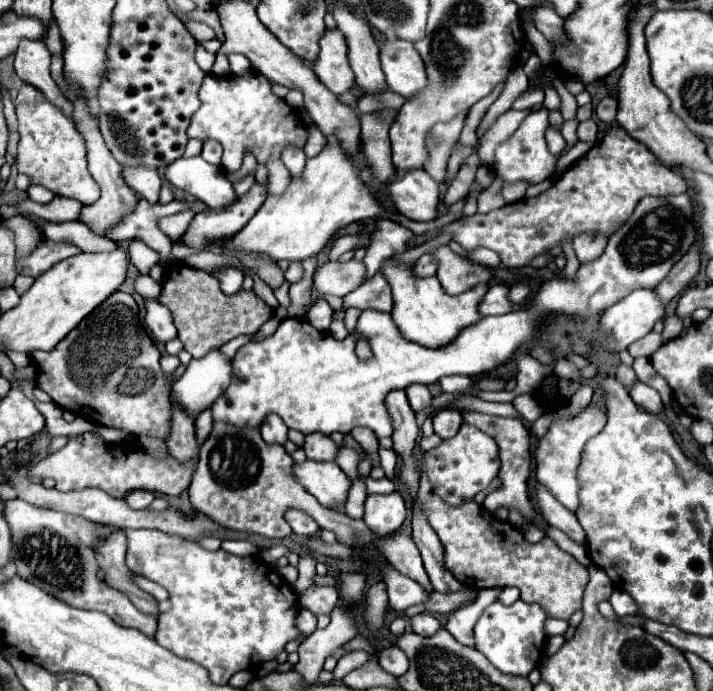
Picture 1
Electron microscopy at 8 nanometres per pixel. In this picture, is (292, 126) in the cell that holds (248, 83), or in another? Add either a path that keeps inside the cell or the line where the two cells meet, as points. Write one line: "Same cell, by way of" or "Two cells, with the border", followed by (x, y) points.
Same cell, by way of (268, 106)

